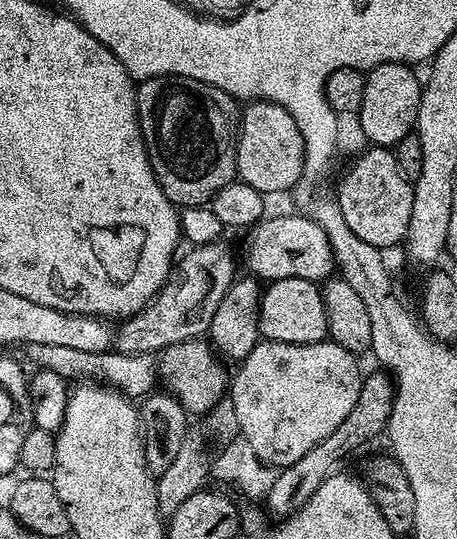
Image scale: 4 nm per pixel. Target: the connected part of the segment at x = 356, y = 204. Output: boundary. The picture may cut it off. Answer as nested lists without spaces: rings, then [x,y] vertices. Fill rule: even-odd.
[[[375,145],[367,148],[348,167],[348,172],[340,179],[340,188],[334,195],[334,201],[339,205],[342,217],[346,217],[346,225],[354,237],[362,237],[366,245],[374,245],[381,249],[387,249],[395,245],[403,244],[408,238],[408,226],[410,225],[410,209],[414,209],[413,180],[408,179],[398,169],[395,150]]]

